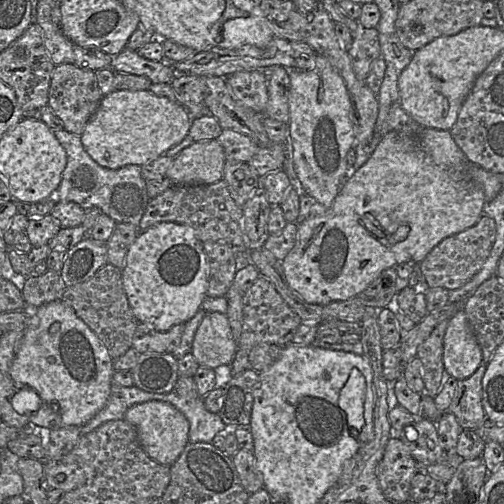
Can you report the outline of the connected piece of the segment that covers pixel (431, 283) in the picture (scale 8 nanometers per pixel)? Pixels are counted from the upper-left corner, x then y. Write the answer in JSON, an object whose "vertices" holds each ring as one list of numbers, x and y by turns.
{"vertices":[[482,215,472,227,443,239,418,264,427,286,446,290,461,288,482,268,490,254,495,236,495,221]]}

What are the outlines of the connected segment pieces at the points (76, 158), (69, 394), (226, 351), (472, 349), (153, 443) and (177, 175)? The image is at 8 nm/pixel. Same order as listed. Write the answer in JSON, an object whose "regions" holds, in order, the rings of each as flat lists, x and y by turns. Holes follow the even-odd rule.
{"regions":[[[66,130,53,131,67,154,66,167,61,182,55,191,57,202,75,202,85,211,98,208,116,223,130,223,139,227,140,220,149,203,147,181,141,175,141,166,126,165,108,169,96,163,85,151,80,136]],[[56,300,56,301,52,301,44,305,41,305,40,307,35,308,30,313,30,316,28,318,28,327,24,331,24,336,21,339,18,352,10,366,8,373,13,379,13,381,24,384,26,386,24,388,30,388,34,390,40,397,41,404,36,411,30,410,30,408,33,407,34,404,28,407,27,410,23,411,24,413,27,413,27,412,30,413,29,415,30,425,32,425,33,427,41,427,44,429,54,430,54,429,63,428,66,426,81,427,85,423,87,423,90,419,92,419,101,409,105,407,111,393,112,375,115,372,113,368,113,362,114,362,113,359,110,357,109,352,107,348,104,346,104,344,102,343,102,341,89,328,89,326,76,315,74,309,64,301],[54,323,60,324,60,331,57,334,51,335,49,332,49,329,51,325]],[[206,313,194,337,191,353,199,366,212,369,230,365,236,352,236,342,226,314]],[[463,309,450,319,443,339,443,364,446,376,463,380,483,362,481,348]],[[151,400,136,404,126,411,124,419,136,429,140,445,148,457,161,465,174,464,189,443,189,421,167,402]],[[216,139,194,142,173,158,166,178,174,185,210,185,223,179,225,161,224,149]]]}

